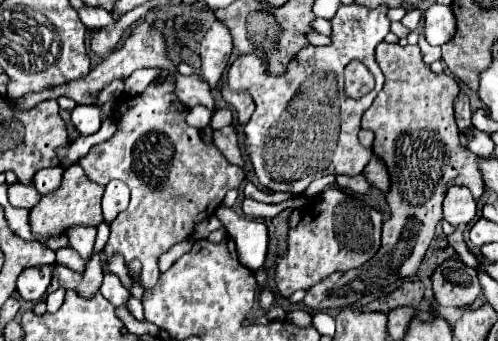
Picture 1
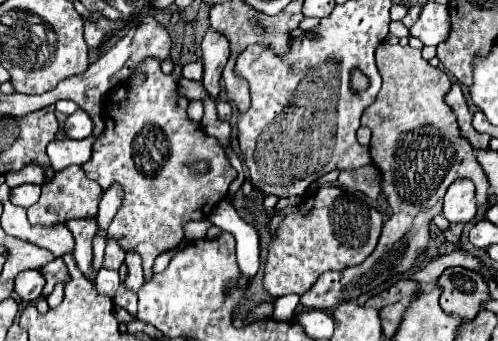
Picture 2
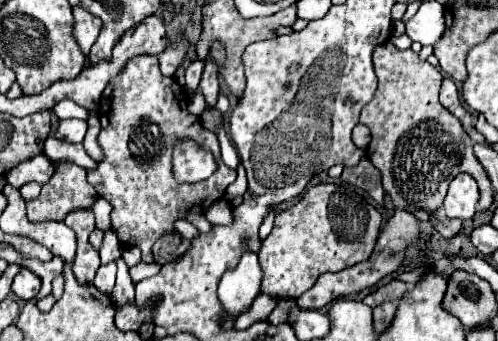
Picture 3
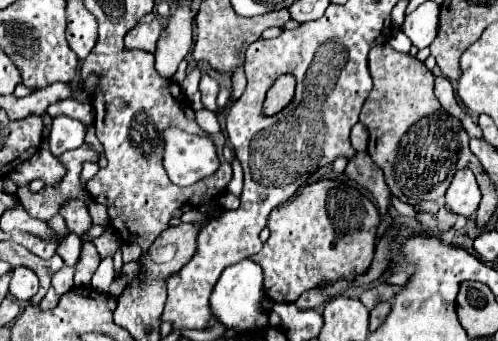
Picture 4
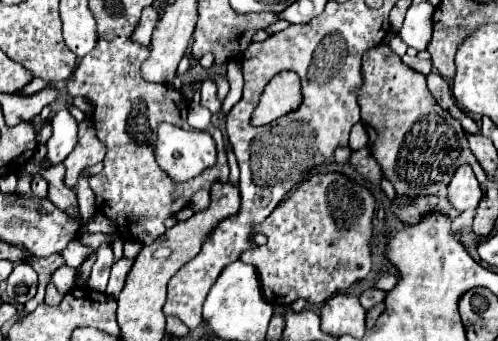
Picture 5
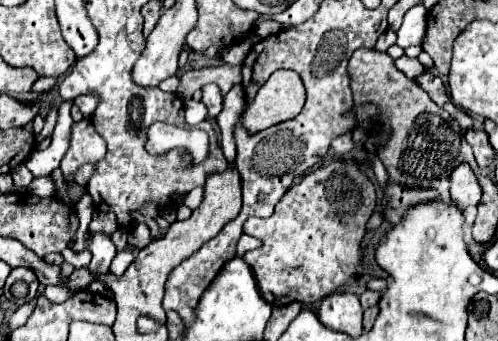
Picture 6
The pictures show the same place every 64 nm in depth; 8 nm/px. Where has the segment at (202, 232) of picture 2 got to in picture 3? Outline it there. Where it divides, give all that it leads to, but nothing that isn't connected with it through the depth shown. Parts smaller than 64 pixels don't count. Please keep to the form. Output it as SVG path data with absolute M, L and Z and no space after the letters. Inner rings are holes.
M185 219L177 220L174 226L185 239L192 240L200 235L200 232L196 229L196 227Z

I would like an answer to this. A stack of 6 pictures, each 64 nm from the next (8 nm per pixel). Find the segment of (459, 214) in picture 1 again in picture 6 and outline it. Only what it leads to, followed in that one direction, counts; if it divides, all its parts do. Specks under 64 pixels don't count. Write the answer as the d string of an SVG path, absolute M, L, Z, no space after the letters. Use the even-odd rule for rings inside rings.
M460 164L450 176L450 196L452 202L464 210L468 206L478 206L482 188L468 164Z

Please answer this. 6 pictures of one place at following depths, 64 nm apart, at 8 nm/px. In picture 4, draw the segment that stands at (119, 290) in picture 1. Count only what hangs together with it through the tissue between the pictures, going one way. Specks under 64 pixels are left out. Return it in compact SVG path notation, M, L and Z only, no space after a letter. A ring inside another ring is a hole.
M104 258L101 260L96 274L92 276L90 287L98 292L110 292L110 284L114 282L116 272L114 272L114 264L112 258Z

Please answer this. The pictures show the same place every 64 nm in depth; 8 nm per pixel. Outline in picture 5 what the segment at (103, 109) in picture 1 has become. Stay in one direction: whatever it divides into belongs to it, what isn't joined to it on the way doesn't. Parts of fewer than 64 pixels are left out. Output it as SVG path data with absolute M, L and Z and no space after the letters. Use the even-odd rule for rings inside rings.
M62 108L54 118L52 118L52 136L46 142L48 148L48 164L58 164L62 162L78 144L78 122L72 118L68 108Z

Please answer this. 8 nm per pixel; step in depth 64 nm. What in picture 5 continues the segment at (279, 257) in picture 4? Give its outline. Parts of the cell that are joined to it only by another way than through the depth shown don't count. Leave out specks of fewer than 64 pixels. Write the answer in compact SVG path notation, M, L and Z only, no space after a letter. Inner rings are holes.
M336 172L316 174L302 182L296 190L292 190L292 194L288 194L288 198L284 198L258 228L268 236L268 242L260 246L256 252L244 252L240 260L258 268L262 294L270 304L286 306L298 298L306 298L312 304L320 304L334 292L348 290L354 282L364 280L370 274L370 242L374 236L374 212L376 202L366 188L350 182L346 176Z

